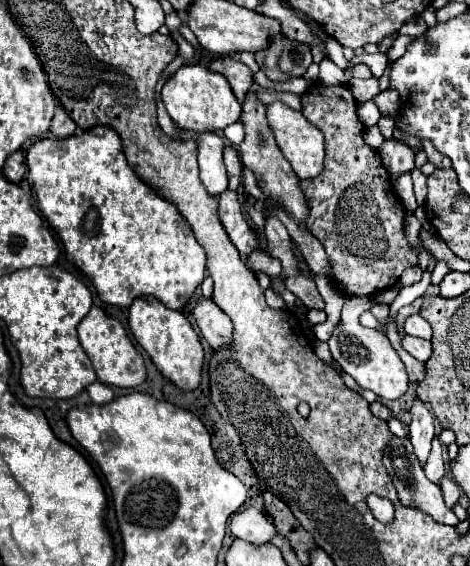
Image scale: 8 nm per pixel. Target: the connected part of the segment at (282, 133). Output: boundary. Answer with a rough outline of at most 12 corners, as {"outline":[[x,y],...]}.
{"outline":[[267,105],[269,127],[293,171],[323,171],[325,137],[301,111]]}

